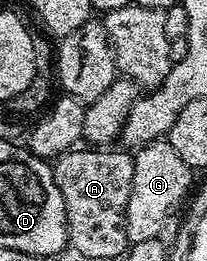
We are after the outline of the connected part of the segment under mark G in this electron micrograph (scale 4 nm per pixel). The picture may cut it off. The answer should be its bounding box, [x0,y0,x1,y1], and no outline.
[126,140,191,244]

